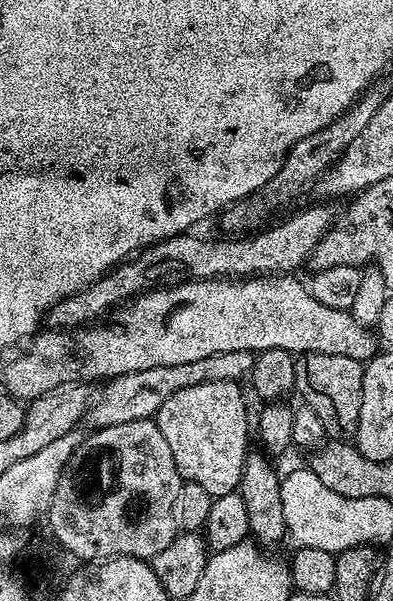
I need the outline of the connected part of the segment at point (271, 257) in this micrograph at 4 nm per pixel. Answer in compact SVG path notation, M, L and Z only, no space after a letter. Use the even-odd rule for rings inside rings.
M310 206L252 238L230 236L227 242L205 242L197 238L194 232L187 232L153 242L151 246L143 246L126 261L107 269L92 284L81 287L70 296L64 296L64 300L46 311L45 325L52 330L73 331L77 327L97 323L101 314L129 303L131 298L151 288L161 288L167 284L200 282L204 278L241 280L255 276L293 275L298 272L294 270L309 263L311 252L316 244L320 244L335 217L335 211L330 211L326 206Z

